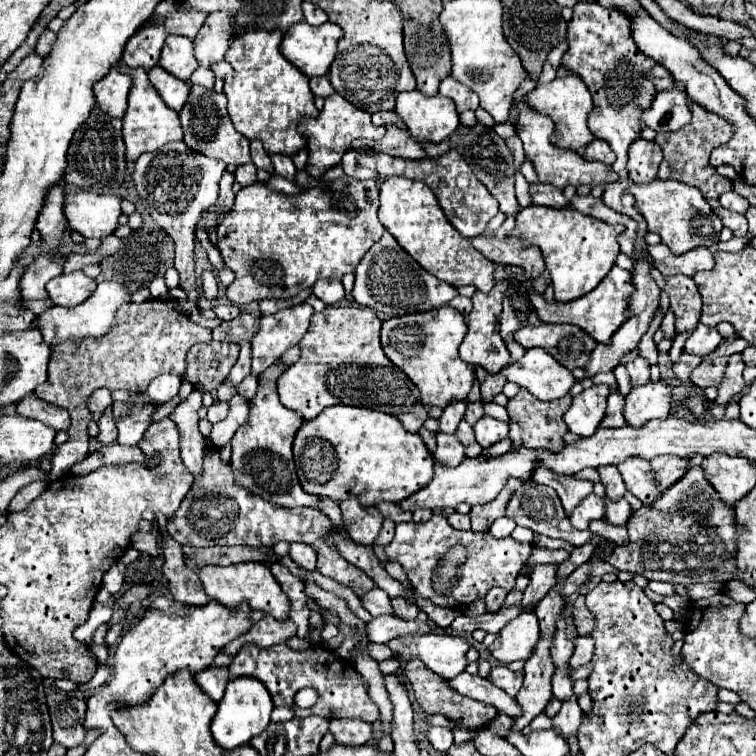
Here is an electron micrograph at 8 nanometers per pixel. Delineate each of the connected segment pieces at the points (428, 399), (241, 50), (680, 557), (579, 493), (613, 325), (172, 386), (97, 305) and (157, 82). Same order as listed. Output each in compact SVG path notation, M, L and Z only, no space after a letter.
M450 306L388 318L382 322L380 334L384 354L418 386L422 404L440 408L446 408L454 400L466 400L476 380L474 368L468 366L458 354L458 346L464 336L466 320L458 310Z
M250 30L250 34L234 38L224 58L234 68L234 74L224 78L224 94L228 98L228 114L242 136L262 140L270 156L282 154L292 158L306 146L306 138L296 130L298 118L314 116L318 110L308 76L298 72L296 66L280 54L280 42L280 34L266 34L266 30Z
M690 466L686 474L678 482L674 482L654 504L636 510L630 516L626 528L630 542L626 546L614 544L612 554L608 556L608 562L618 570L642 574L648 580L662 580L674 586L682 584L686 588L698 582L728 582L730 574L734 574L734 554L736 554L734 508L726 506L720 500L718 492L706 480L704 470L700 466Z
M542 462L536 464L536 468L532 470L532 478L530 482L538 484L546 484L550 488L554 488L562 500L562 506L566 510L566 514L570 514L590 492L592 492L592 482L588 480L576 480L570 476L562 476L552 472L550 468L546 468Z
M612 266L612 270L606 274L606 278L592 292L584 294L582 298L576 298L570 302L556 302L556 300L548 302L542 294L530 292L530 300L542 322L576 324L582 330L586 330L588 334L592 334L596 338L596 342L606 344L606 342L610 342L610 336L618 330L618 326L622 326L622 322L628 318L626 308L628 308L630 294L632 294L632 274L628 270Z
M170 374L158 376L150 382L150 386L146 390L146 396L150 398L152 404L164 404L178 394L180 384L182 384L180 376L170 376Z
M104 280L98 284L94 294L86 302L82 302L80 306L76 306L76 308L62 308L62 306L48 308L44 314L38 316L38 328L44 336L44 342L50 348L54 348L54 344L62 344L66 340L102 338L114 328L118 308L122 308L126 304L132 304L132 290L118 280Z
M156 66L152 72L148 72L148 76L150 76L152 86L162 96L162 100L166 104L170 104L172 110L180 112L184 108L184 102L188 100L190 86L186 82L178 82L178 78L166 74L166 70L162 70L160 66Z

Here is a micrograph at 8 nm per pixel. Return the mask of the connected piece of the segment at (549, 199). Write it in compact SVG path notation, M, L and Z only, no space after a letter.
M540 182L530 184L530 198L534 204L542 204L542 206L550 206L550 208L566 208L568 206L568 200L564 198L562 190L540 184Z

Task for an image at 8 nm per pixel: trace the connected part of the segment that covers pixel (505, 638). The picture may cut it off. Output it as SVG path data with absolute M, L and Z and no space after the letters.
M526 612L516 616L512 622L508 622L508 626L504 626L498 632L498 638L490 646L490 652L496 660L504 664L510 664L514 660L526 662L532 656L538 640L540 640L538 618L534 612Z

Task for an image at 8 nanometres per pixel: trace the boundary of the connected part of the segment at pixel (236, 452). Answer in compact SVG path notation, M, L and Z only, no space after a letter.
M274 364L258 376L258 392L250 402L250 416L232 438L230 466L234 468L234 484L260 496L266 502L284 508L312 506L316 502L322 502L324 498L306 494L296 476L296 466L292 460L292 440L304 420L300 414L294 414L278 400L276 380L282 370L286 370L286 366Z

